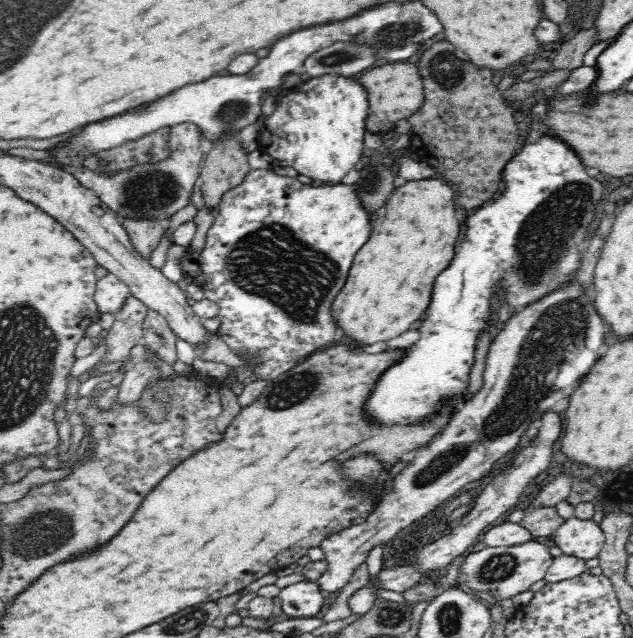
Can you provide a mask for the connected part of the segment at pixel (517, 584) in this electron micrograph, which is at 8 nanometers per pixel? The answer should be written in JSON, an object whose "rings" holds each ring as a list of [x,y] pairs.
{"rings":[[[536,538],[510,546],[487,546],[466,556],[459,570],[459,580],[466,583],[470,590],[481,590],[486,597],[498,603],[528,590],[531,584],[545,578],[552,562],[554,556],[550,553],[550,547]]]}

